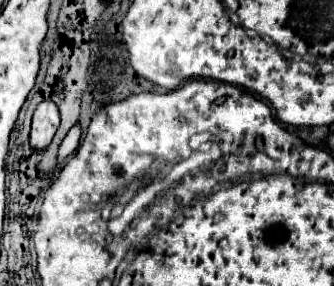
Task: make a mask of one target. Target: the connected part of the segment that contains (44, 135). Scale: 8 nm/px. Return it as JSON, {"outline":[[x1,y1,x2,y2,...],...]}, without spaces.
{"outline":[[40,102,34,116,32,116,32,132,30,132,30,144,34,150,44,150,60,124,60,114,54,102]]}

